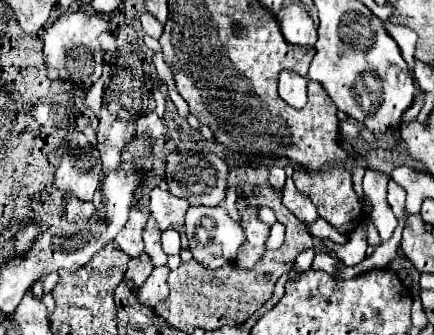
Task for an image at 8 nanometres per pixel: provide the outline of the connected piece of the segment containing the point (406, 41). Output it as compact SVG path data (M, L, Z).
M386 21L385 28L398 44L402 57L408 64L410 72L414 67L414 51L417 42L417 35L408 27L394 25Z

